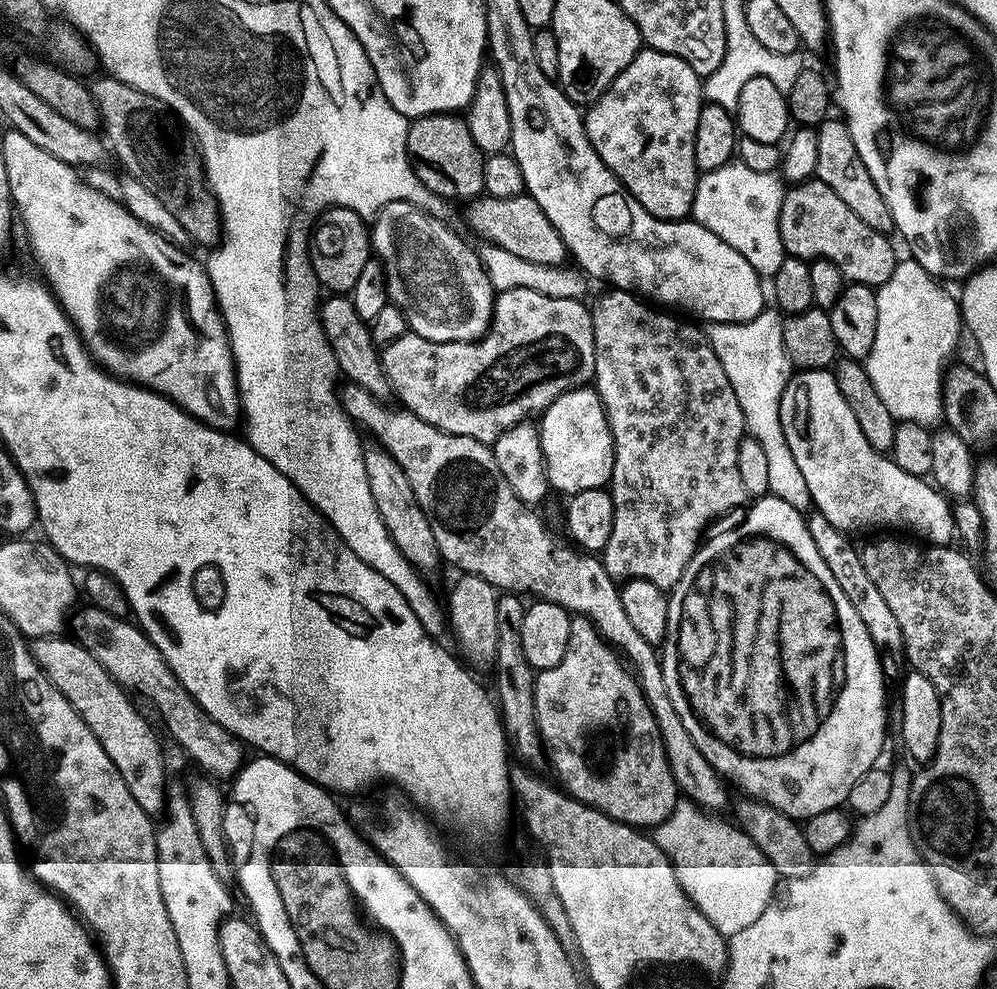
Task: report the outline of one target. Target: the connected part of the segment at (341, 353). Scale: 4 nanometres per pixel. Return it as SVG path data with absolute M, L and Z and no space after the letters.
M332 294L329 300L319 305L320 325L326 334L326 342L330 342L330 350L334 350L337 369L348 375L351 383L362 386L370 395L378 400L387 401L393 395L390 382L384 373L384 367L380 361L378 346L372 341L372 329L369 321L363 320L354 310L354 302L351 295Z

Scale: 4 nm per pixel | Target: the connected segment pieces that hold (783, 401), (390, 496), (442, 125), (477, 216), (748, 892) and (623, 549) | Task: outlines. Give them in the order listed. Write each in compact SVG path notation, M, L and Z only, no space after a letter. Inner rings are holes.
M823 368L797 371L789 379L780 399L780 417L788 456L798 462L798 470L802 470L802 478L810 489L811 507L820 512L830 526L845 534L860 532L863 528L892 527L900 532L909 532L912 535L909 537L932 546L948 546L957 539L956 514L949 497L925 477L906 474L902 466L893 462L891 455L876 452L874 446L866 442L862 429L858 427L858 418L854 418L854 410L850 410L850 404L842 398L831 371Z
M379 446L365 447L364 461L374 506L378 506L378 514L382 518L394 546L398 546L402 550L402 554L412 563L412 567L417 572L428 574L427 572L434 571L439 564L442 564L440 547L436 545L434 530L422 510L422 506L418 506L418 498L414 494L414 486L410 486L410 478L406 478L402 466L398 466L396 459Z
M435 112L429 116L415 117L409 126L408 154L413 174L434 195L468 202L484 192L483 166L486 156L478 146L474 146L468 121L463 115Z
M521 194L512 197L485 195L483 198L473 199L467 208L468 224L484 237L482 239L506 249L510 254L518 254L518 258L526 258L526 262L551 268L563 265L569 259L570 250L562 242L556 225L550 222L550 218L538 206L538 202L534 202L532 195Z
M682 800L667 819L653 829L652 837L657 846L668 856L675 867L675 874L684 893L694 902L702 914L726 938L744 930L762 916L772 901L773 892L780 877L768 857L735 823L728 823L723 817L707 813L692 801Z
M608 290L605 296L597 298L590 311L596 347L594 387L604 404L615 444L610 481L614 520L609 541L602 551L604 569L617 582L646 578L646 582L654 582L654 586L671 590L678 578L682 578L682 570L686 570L701 543L704 527L723 512L731 508L743 509L749 503L750 497L738 474L738 446L746 435L742 406L738 406L738 394L734 394L734 386L730 386L730 378L726 378L718 354L714 354L707 335L701 329L699 332L695 323L669 314L627 290ZM624 391L640 399L637 410L644 412L646 423L656 427L656 444L652 444L648 436L636 436L632 440L633 446L649 447L652 456L673 456L676 459L673 464L660 464L656 472L627 472L624 469L628 464L628 428L620 421L620 399Z

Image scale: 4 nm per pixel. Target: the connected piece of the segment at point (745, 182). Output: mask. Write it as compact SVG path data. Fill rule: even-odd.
M729 162L697 179L691 219L718 234L762 278L772 278L786 257L780 237L780 211L786 184L776 172L750 170L750 166Z

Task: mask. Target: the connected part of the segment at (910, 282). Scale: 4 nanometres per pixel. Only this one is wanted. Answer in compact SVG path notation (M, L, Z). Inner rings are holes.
M905 258L897 263L894 274L890 274L890 278L875 289L878 330L874 334L874 346L863 361L863 366L870 382L874 382L874 390L878 390L878 398L882 398L886 410L890 410L898 422L936 426L944 415L944 373L960 344L962 317L957 297L953 293L951 296L943 286L918 261Z

